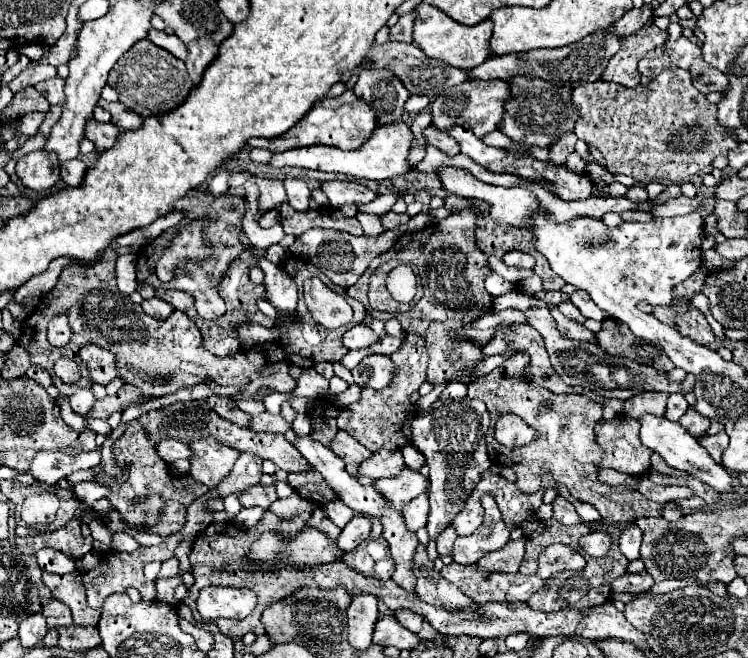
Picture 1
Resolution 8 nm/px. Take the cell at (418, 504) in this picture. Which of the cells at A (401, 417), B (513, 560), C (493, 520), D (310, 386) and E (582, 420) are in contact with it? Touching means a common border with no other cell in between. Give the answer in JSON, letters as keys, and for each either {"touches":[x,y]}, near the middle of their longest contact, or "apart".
{"A":"apart","B":"apart","C":"apart","D":"apart","E":"apart"}

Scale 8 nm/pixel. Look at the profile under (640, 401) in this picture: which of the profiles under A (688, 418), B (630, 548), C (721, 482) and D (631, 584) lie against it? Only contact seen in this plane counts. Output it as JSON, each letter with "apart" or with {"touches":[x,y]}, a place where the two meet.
{"A":"apart","B":"apart","C":{"touches":[651,414]},"D":"apart"}

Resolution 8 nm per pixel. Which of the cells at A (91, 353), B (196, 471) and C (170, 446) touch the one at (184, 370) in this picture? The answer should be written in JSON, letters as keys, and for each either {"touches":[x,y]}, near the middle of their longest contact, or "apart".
{"A":{"touches":[103,348]},"B":"apart","C":"apart"}

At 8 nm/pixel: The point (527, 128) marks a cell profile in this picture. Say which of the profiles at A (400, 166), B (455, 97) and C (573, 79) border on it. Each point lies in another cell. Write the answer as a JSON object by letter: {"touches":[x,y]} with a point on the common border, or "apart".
{"A":"apart","B":{"touches":[505,103]},"C":{"touches":[543,80]}}

